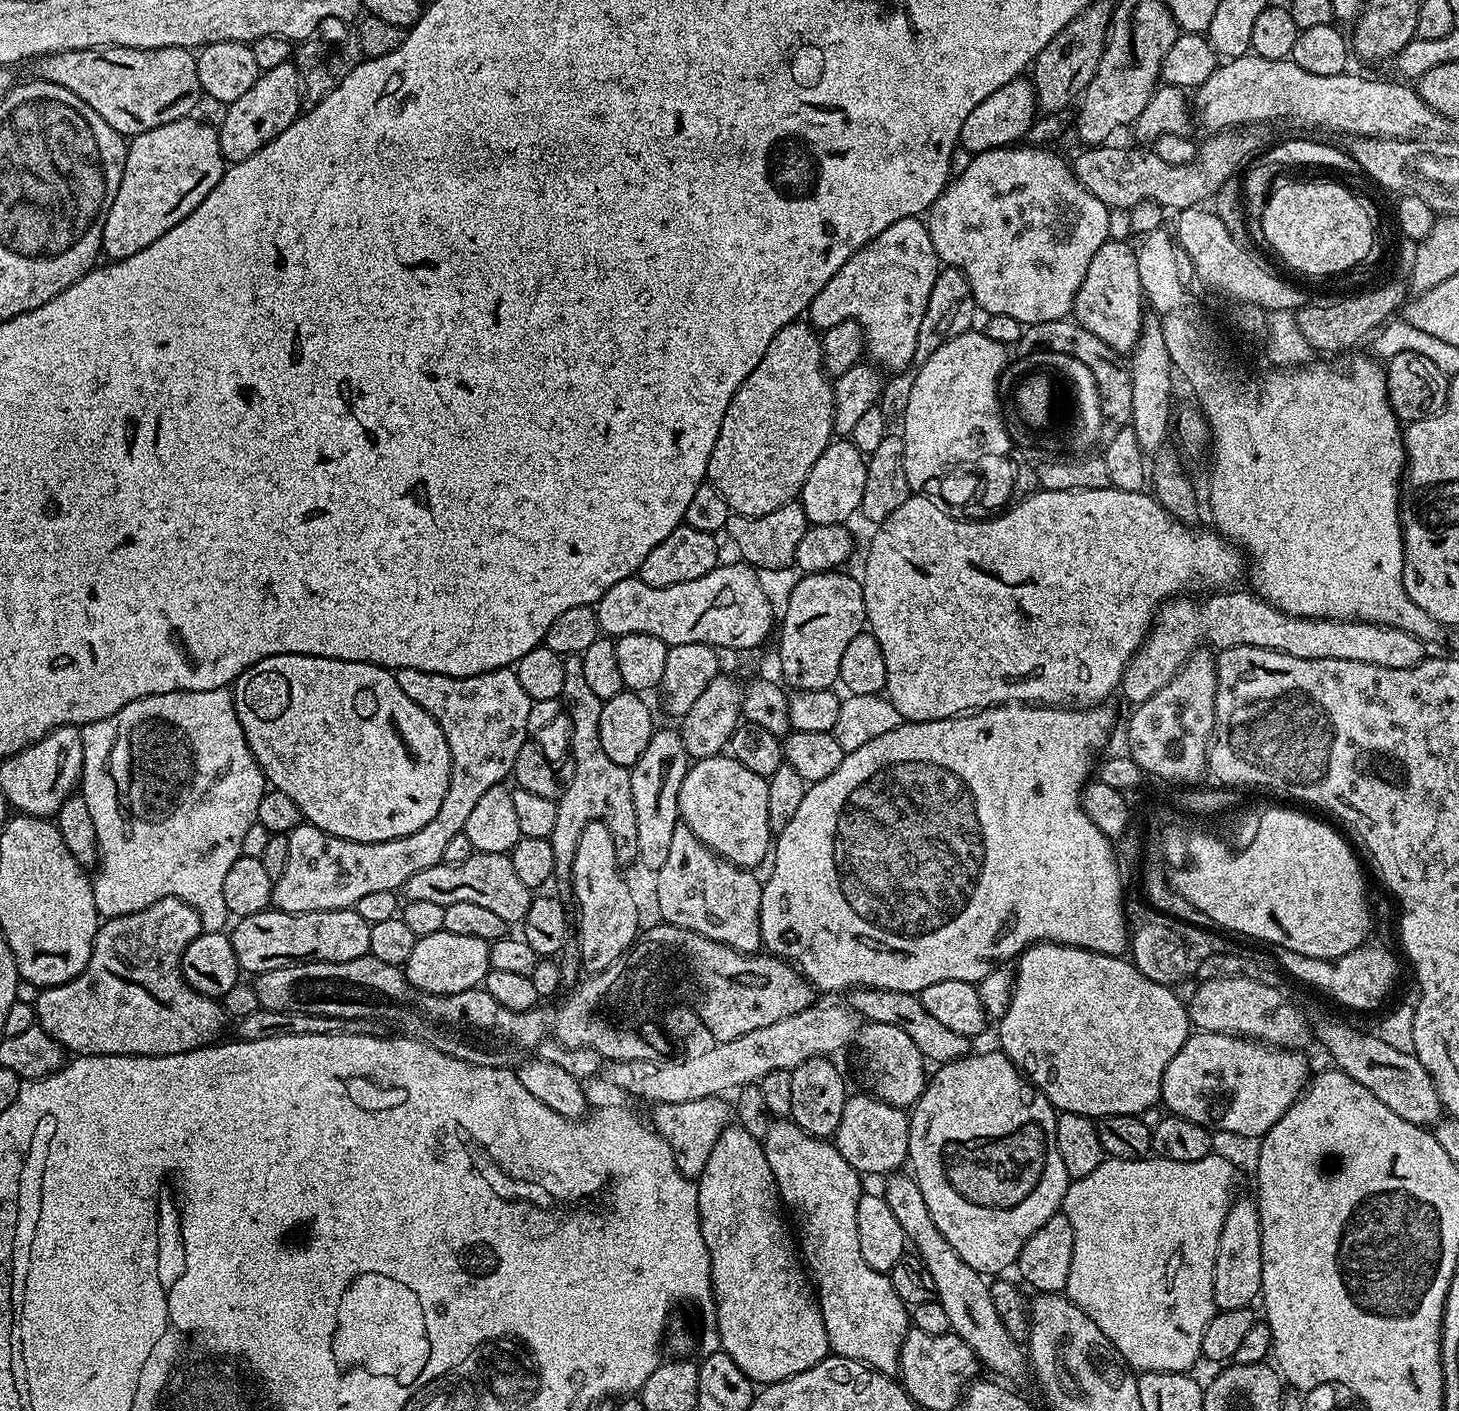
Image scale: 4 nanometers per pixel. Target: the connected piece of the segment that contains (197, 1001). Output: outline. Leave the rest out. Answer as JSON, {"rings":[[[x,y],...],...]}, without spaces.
{"rings":[[[177,896],[162,898],[158,902],[154,902],[154,906],[146,906],[146,910],[138,910],[134,914],[105,919],[97,927],[96,937],[92,943],[90,962],[82,970],[82,974],[78,974],[74,979],[65,984],[43,989],[37,995],[40,997],[36,1000],[35,1023],[42,1030],[46,1030],[46,1034],[50,1034],[50,1038],[54,1038],[69,1053],[82,1056],[169,1056],[170,1054],[189,1052],[195,1048],[206,1048],[209,1044],[217,1043],[223,1037],[220,1035],[224,1032],[224,1023],[230,1020],[229,1013],[219,999],[203,996],[202,993],[195,992],[184,981],[184,975],[180,969],[182,966],[182,954],[186,954],[186,946],[190,946],[190,942],[194,942],[194,938],[198,938],[201,931],[200,915],[186,902],[179,900]]]}

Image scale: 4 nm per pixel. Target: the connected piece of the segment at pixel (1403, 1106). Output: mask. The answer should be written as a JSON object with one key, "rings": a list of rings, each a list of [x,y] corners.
{"rings":[[[1365,1034],[1361,1040],[1333,1042],[1326,1050],[1339,1071],[1346,1073],[1354,1082],[1366,1086],[1378,1102],[1390,1106],[1398,1118],[1406,1118],[1406,1122],[1421,1126],[1432,1126],[1441,1119],[1442,1109],[1436,1084],[1430,1074],[1422,1066],[1417,1056],[1410,1052],[1394,1050],[1394,1046],[1386,1046],[1379,1034]]]}

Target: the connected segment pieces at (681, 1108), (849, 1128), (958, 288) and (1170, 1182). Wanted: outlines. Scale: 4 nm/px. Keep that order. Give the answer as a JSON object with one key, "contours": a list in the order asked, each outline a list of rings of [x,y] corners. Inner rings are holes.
{"contours":[[[[723,1095],[698,1098],[694,1101],[678,1102],[677,1104],[659,1104],[652,1108],[651,1127],[659,1136],[668,1150],[674,1154],[676,1170],[689,1178],[698,1178],[706,1166],[706,1158],[710,1150],[714,1150],[714,1142],[729,1127],[734,1116],[731,1103],[724,1101]]],[[[849,1095],[846,1106],[842,1110],[842,1122],[838,1122],[838,1130],[834,1143],[838,1154],[850,1162],[856,1172],[876,1176],[879,1172],[892,1174],[905,1167],[908,1158],[908,1143],[910,1130],[908,1129],[909,1113],[903,1108],[895,1108],[874,1095]]],[[[943,267],[935,278],[934,289],[930,292],[930,300],[922,316],[922,325],[918,329],[918,341],[912,359],[913,367],[897,372],[885,381],[878,405],[883,410],[884,416],[894,418],[894,415],[896,417],[903,415],[917,378],[916,368],[924,365],[930,355],[934,354],[938,347],[944,345],[950,338],[969,331],[975,325],[973,324],[974,314],[977,315],[977,312],[976,300],[973,298],[967,278],[957,268]]],[[[1213,1154],[1206,1158],[1198,1158],[1198,1162],[1174,1162],[1173,1160],[1161,1160],[1159,1158],[1149,1158],[1146,1160],[1113,1160],[1105,1158],[1098,1166],[1098,1170],[1090,1170],[1090,1174],[1086,1174],[1082,1178],[1072,1180],[1069,1183],[1066,1194],[1064,1195],[1064,1203],[1062,1205],[1062,1215],[1070,1218],[1070,1226],[1074,1226],[1074,1258],[1070,1258],[1070,1278],[1066,1295],[1078,1305],[1082,1311],[1089,1316],[1094,1322],[1094,1326],[1098,1326],[1098,1330],[1102,1330],[1102,1334],[1106,1334],[1106,1338],[1118,1350],[1118,1354],[1122,1354],[1122,1358],[1128,1363],[1129,1368],[1137,1373],[1142,1372],[1188,1372],[1195,1366],[1196,1360],[1201,1359],[1200,1347],[1202,1346],[1202,1334],[1206,1330],[1206,1326],[1210,1322],[1210,1318],[1215,1316],[1218,1309],[1214,1302],[1214,1262],[1218,1254],[1218,1238],[1222,1234],[1222,1222],[1226,1222],[1226,1214],[1228,1208],[1232,1204],[1234,1193],[1232,1193],[1232,1164],[1224,1156]]]]}

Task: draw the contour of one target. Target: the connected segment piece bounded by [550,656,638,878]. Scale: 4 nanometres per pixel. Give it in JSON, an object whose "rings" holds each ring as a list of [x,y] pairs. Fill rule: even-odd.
{"rings":[[[579,656],[564,657],[564,665],[566,683],[562,686],[562,708],[572,723],[572,781],[569,784],[567,781],[558,797],[558,822],[554,822],[550,839],[554,850],[555,875],[568,878],[572,875],[578,838],[584,827],[595,820],[600,820],[610,830],[616,857],[621,862],[635,861],[638,850],[638,818],[634,814],[634,798],[630,790],[631,771],[618,766],[618,762],[610,762],[610,757],[606,755],[606,750],[602,750],[602,742],[598,739],[598,721],[602,718],[604,701],[587,684]]]}

